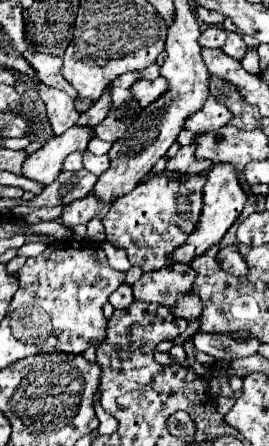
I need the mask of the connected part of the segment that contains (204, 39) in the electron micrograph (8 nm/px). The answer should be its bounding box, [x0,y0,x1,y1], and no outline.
[199,26,225,48]

